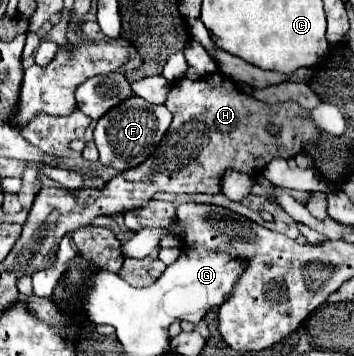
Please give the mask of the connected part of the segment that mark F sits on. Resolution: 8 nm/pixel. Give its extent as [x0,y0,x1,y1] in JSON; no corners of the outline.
[94,95,172,171]

